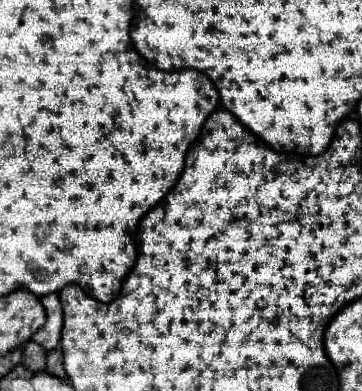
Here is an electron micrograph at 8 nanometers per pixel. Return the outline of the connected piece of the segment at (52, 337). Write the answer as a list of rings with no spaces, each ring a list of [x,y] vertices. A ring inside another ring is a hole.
[[[57,293],[41,297],[45,313],[47,313],[47,323],[33,335],[33,341],[37,341],[45,351],[53,351],[59,345],[61,339],[61,329],[63,329],[63,309],[57,299]]]

